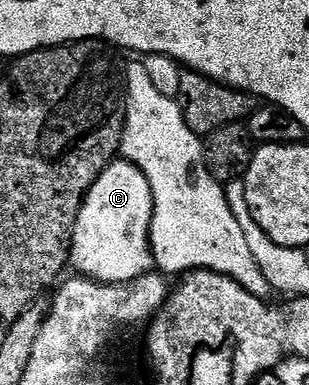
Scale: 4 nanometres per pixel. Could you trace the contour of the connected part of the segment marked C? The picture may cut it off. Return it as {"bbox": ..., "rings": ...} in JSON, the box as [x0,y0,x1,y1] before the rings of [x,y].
{"bbox":[70,159,154,284],"rings":[[[127,159],[112,160],[111,165],[97,178],[97,182],[93,182],[89,194],[83,198],[83,205],[77,214],[77,222],[71,235],[70,267],[75,267],[80,277],[98,280],[101,284],[128,284],[139,276],[148,275],[153,268],[150,238],[153,216],[154,195],[145,174]]]}

